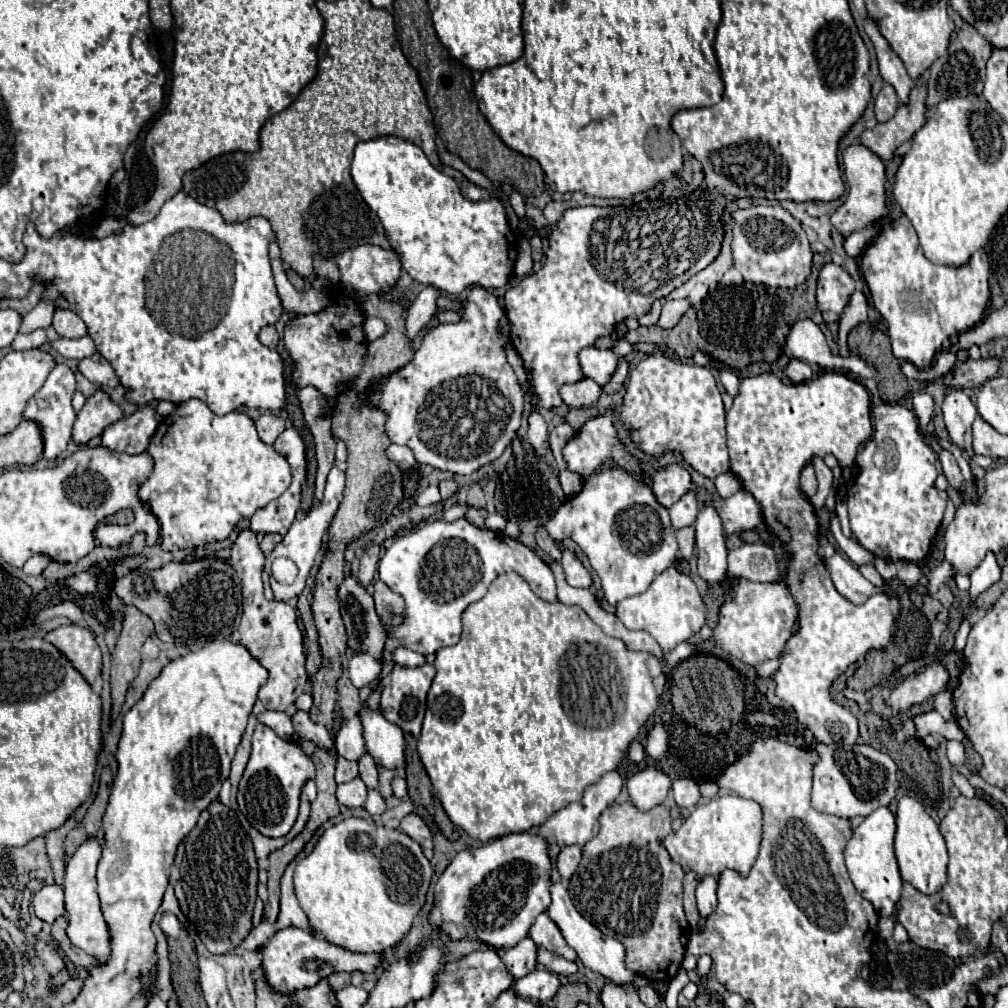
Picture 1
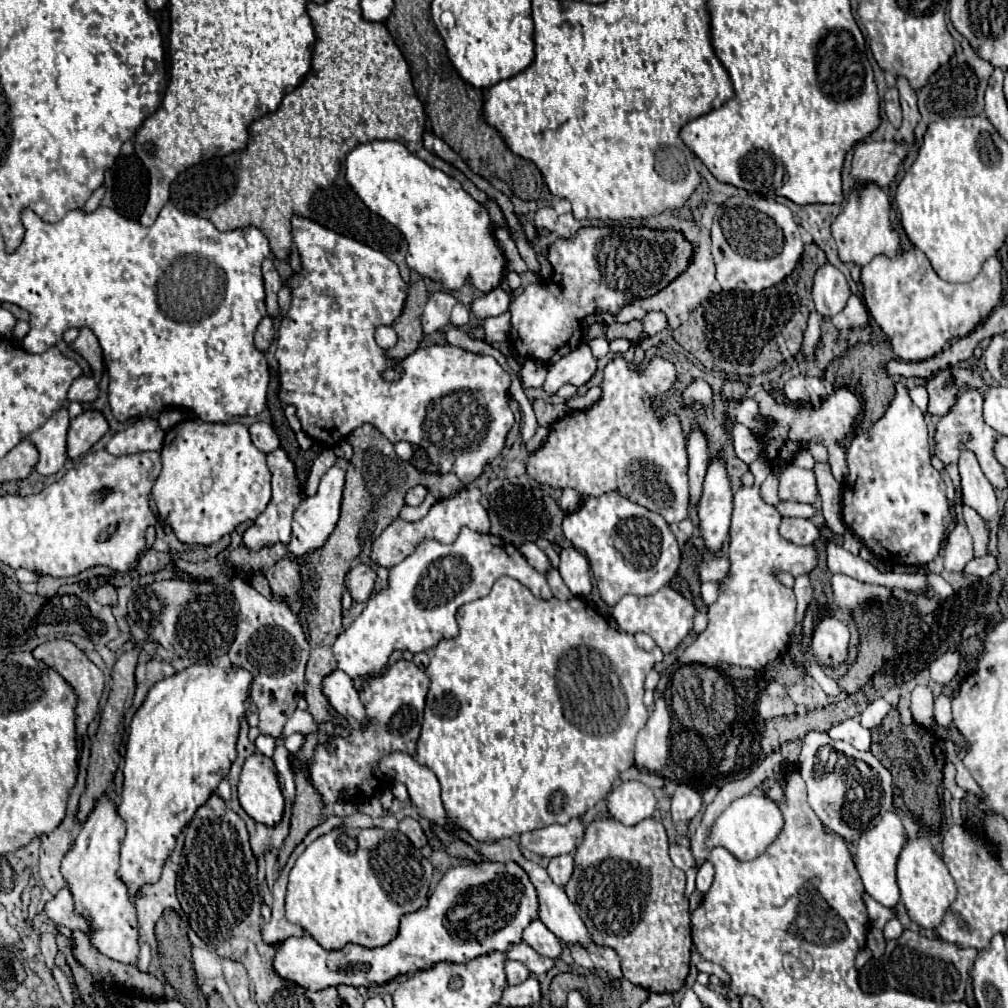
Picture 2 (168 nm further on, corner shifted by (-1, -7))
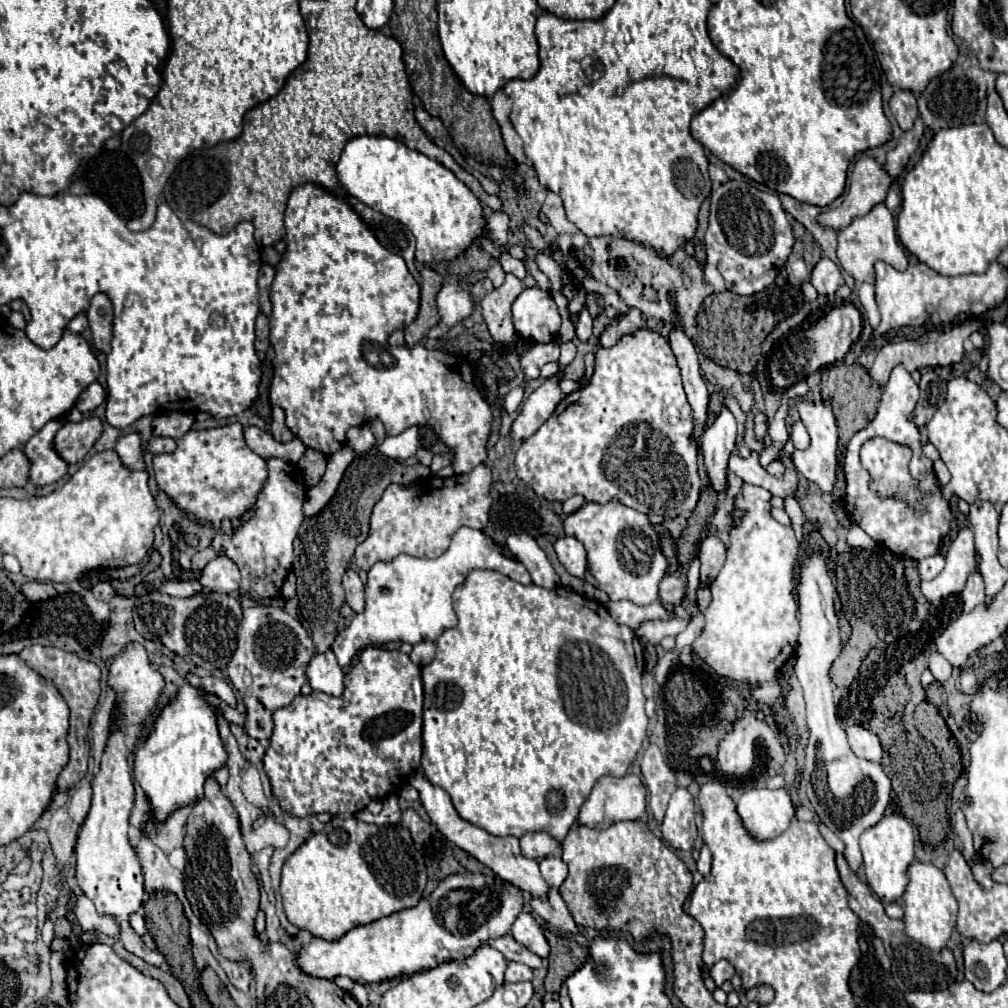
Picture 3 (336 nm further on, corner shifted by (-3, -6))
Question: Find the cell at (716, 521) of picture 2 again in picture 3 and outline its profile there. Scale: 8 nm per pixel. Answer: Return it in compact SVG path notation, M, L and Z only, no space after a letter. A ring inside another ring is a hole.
M724 406L718 418L714 420L714 424L706 428L702 442L700 442L706 472L716 492L726 492L728 488L726 464L728 464L728 456L736 448L734 442L736 442L736 420L732 412Z

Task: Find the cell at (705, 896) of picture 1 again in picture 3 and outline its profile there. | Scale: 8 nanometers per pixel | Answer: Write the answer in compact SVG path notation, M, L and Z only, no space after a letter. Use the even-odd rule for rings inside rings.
M702 846L700 848L700 858L698 858L698 872L702 874L702 876L706 876L708 872L710 872L710 864L712 864L712 854L710 854L710 850L708 850L708 846Z

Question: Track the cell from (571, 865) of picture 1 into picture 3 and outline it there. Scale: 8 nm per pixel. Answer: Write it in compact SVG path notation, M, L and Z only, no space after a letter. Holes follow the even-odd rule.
M546 856L538 864L540 864L540 874L548 882L548 886L558 888L564 882L568 874L568 866L562 862L560 856Z

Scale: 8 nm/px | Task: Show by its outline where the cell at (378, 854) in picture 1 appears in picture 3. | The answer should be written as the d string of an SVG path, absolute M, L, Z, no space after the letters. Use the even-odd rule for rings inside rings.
M334 816L324 828L312 834L282 866L280 896L284 900L284 910L288 920L300 930L308 930L312 936L322 940L338 940L348 930L374 922L392 912L412 908L422 898L426 886L424 858L416 850L410 832L394 824L366 824L354 816L344 818Z

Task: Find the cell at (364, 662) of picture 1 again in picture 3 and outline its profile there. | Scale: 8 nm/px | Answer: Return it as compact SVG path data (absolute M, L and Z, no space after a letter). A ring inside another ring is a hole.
M460 528L452 536L448 550L438 558L412 558L406 554L396 556L392 562L376 562L368 572L366 582L366 608L352 618L352 624L336 636L332 646L340 666L348 666L354 656L366 646L382 646L386 642L418 644L422 640L436 640L444 630L456 626L452 608L452 592L464 582L466 574L476 568L490 568L506 574L520 584L532 584L526 566L502 552L484 532Z

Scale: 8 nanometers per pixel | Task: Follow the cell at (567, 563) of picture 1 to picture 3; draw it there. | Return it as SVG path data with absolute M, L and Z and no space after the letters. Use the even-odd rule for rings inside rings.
M562 536L562 538L556 540L554 550L558 554L558 560L566 566L566 570L572 576L584 578L584 572L586 572L586 550L584 550L584 544L578 538Z

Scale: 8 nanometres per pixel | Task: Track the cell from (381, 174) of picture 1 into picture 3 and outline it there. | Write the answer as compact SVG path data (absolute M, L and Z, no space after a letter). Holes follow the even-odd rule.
M368 134L350 138L336 164L336 176L340 186L350 196L410 228L410 232L416 238L416 260L422 264L450 262L458 258L474 242L476 236L482 234L484 226L482 206L480 200L470 192L470 188L464 182L460 182L454 176L454 172L450 172L446 166L442 166L440 162L428 158L418 150L404 146L400 140L386 136L368 136Z

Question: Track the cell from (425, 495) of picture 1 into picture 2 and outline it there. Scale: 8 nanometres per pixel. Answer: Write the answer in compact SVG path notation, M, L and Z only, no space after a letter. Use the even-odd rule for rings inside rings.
M418 485L418 487L414 487L414 489L408 491L408 495L406 495L406 505L416 507L416 505L420 505L420 503L424 501L426 495L428 495L428 489L426 489L424 485Z

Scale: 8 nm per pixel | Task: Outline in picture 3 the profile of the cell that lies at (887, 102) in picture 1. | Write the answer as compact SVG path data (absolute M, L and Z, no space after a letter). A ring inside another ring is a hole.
M894 90L890 98L890 112L898 120L902 130L910 130L914 120L918 118L918 108L916 108L916 98L908 90Z

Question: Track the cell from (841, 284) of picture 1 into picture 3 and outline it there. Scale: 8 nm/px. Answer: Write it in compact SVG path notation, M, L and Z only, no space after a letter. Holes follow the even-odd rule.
M822 258L810 276L812 286L818 290L818 294L824 294L828 298L834 296L834 292L838 290L840 284L844 284L844 278L840 274L840 268L830 260L830 258Z

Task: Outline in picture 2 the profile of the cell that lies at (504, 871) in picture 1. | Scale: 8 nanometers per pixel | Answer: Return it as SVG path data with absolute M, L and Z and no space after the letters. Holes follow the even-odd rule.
M468 863L452 867L444 873L428 897L428 905L404 915L398 937L388 945L364 949L348 943L338 951L326 951L308 935L288 937L278 945L274 971L282 979L298 983L310 991L322 991L338 985L382 985L398 975L428 969L440 961L466 963L492 951L506 953L514 943L522 941L522 931L534 919L538 919L538 891L518 863Z

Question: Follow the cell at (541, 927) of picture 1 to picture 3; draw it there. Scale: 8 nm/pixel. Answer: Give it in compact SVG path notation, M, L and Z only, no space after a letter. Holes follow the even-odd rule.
M522 912L522 914L516 918L516 922L512 924L510 936L512 936L518 944L522 944L522 946L528 948L530 952L534 952L536 956L548 958L550 946L548 946L546 938L544 938L544 932L542 932L540 922L538 922L532 914Z

